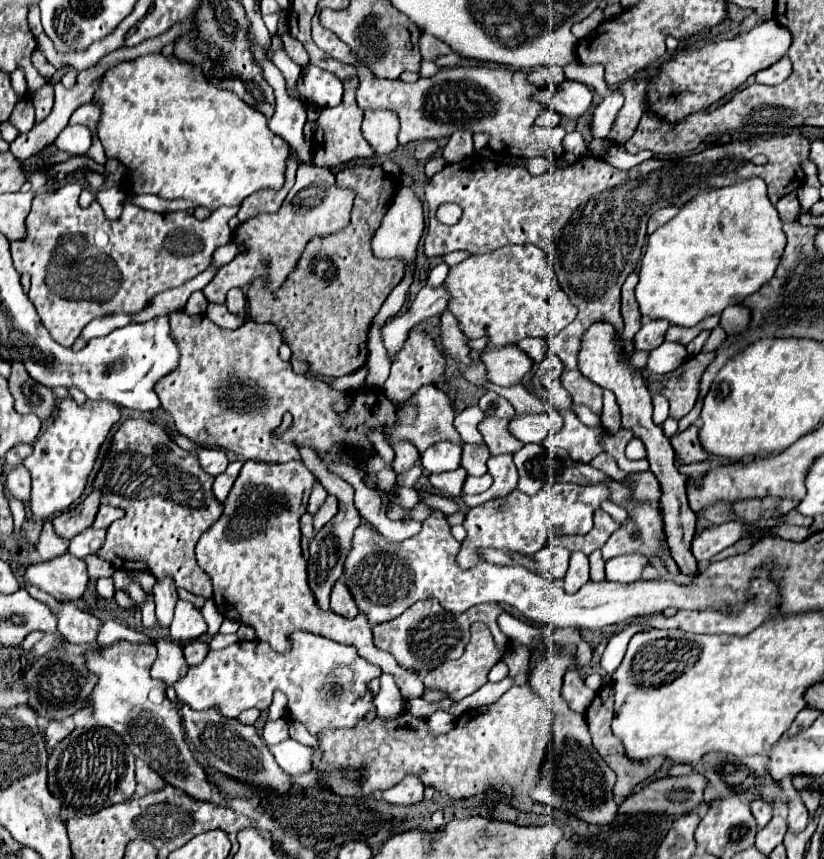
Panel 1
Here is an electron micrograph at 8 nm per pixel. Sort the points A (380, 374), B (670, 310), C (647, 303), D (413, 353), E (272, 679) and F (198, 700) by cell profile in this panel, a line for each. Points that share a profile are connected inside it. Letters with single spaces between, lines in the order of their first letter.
A
B C
D
E F

